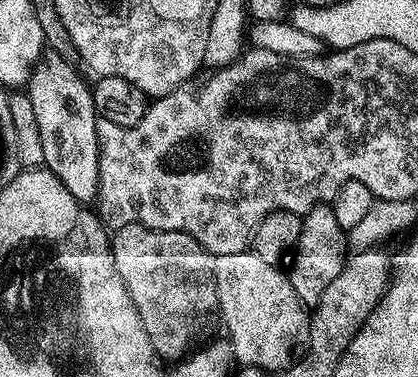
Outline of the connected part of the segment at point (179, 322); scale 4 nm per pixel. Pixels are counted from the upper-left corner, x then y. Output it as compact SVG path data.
M126 225L114 230L110 238L117 275L121 275L141 315L151 346L160 358L182 358L210 327L211 320L216 320L219 311L215 258L203 252L197 239L177 231Z

